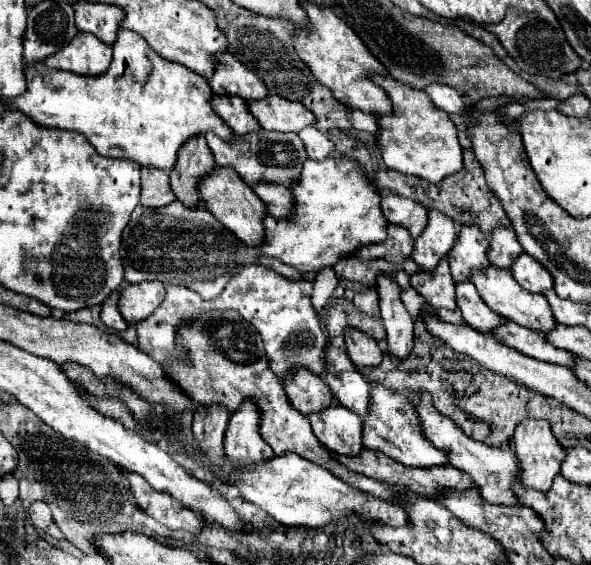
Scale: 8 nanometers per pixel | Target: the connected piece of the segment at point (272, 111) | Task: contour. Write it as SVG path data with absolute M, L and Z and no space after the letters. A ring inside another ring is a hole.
M267 95L259 101L247 101L249 113L269 131L293 131L299 133L303 127L313 125L315 115L299 101L289 101L279 95Z

